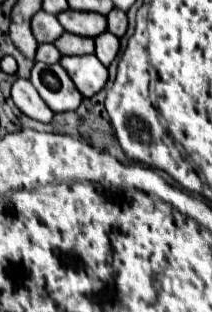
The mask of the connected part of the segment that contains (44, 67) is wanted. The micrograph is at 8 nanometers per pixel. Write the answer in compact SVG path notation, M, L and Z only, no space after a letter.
M35 63L31 69L31 83L53 113L73 111L83 99L75 83L59 63Z

